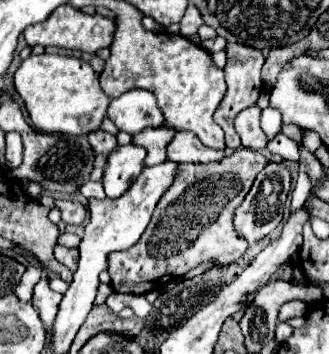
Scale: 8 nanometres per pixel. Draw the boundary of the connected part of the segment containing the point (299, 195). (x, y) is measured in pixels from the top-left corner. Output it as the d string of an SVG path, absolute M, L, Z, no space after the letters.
M300 173L298 181L296 181L296 187L294 187L294 191L292 191L292 205L290 205L291 214L294 213L296 209L300 209L300 207L302 207L304 199L308 199L308 195L310 195L310 183L308 183L308 175Z

